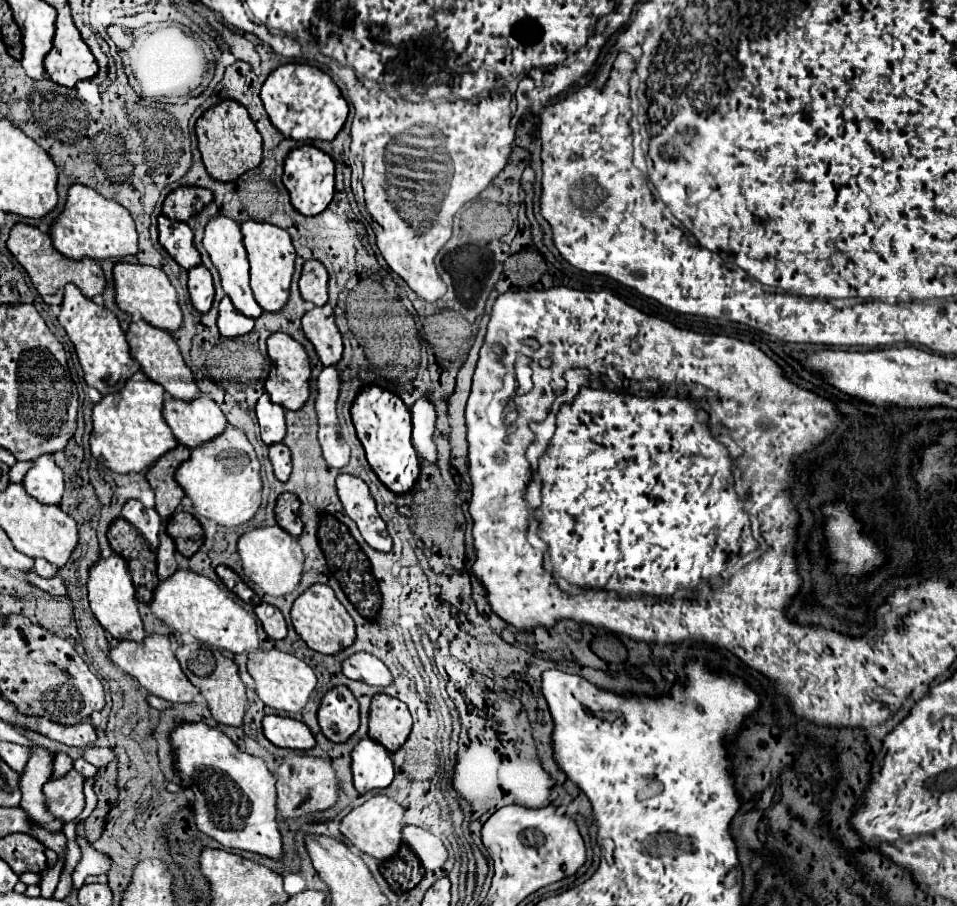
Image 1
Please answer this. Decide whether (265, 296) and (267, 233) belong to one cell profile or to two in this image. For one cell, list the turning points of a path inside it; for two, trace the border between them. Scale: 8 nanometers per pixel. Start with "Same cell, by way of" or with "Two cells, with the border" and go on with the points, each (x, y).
Same cell, by way of (269, 267)

